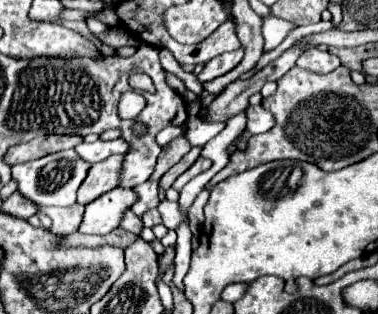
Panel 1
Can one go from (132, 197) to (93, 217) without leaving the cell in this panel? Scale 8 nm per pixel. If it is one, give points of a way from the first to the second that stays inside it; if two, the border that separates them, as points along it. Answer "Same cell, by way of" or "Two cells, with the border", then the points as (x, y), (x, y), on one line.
Same cell, by way of (113, 207)

